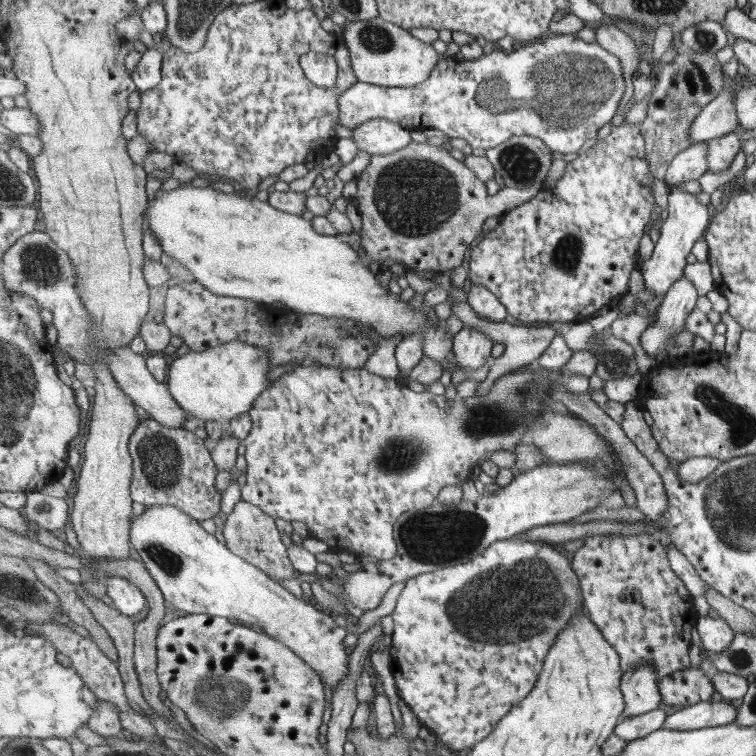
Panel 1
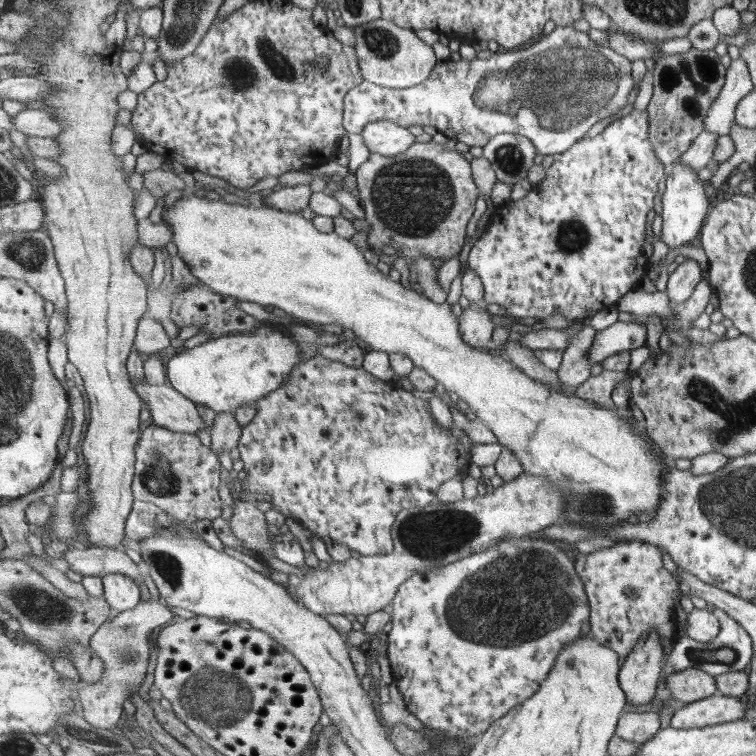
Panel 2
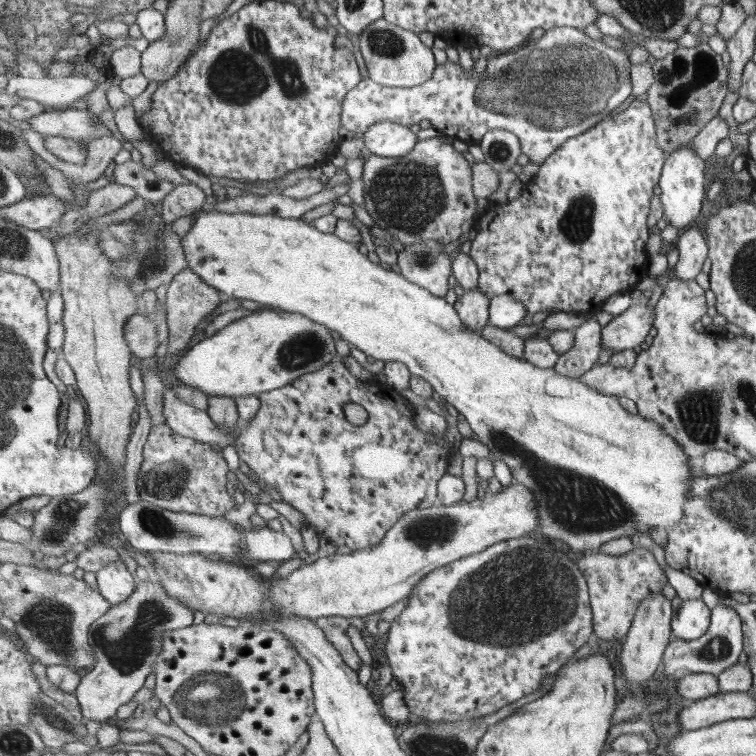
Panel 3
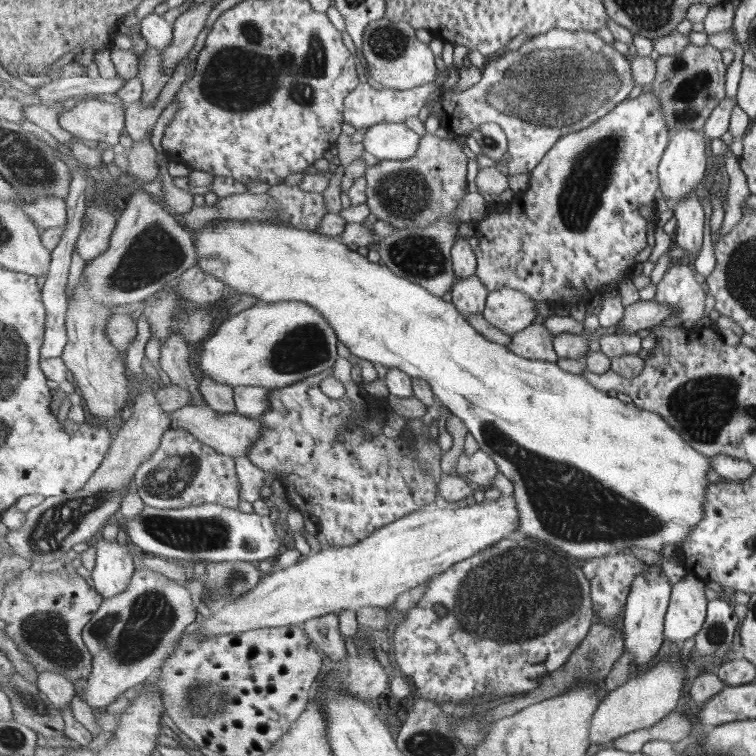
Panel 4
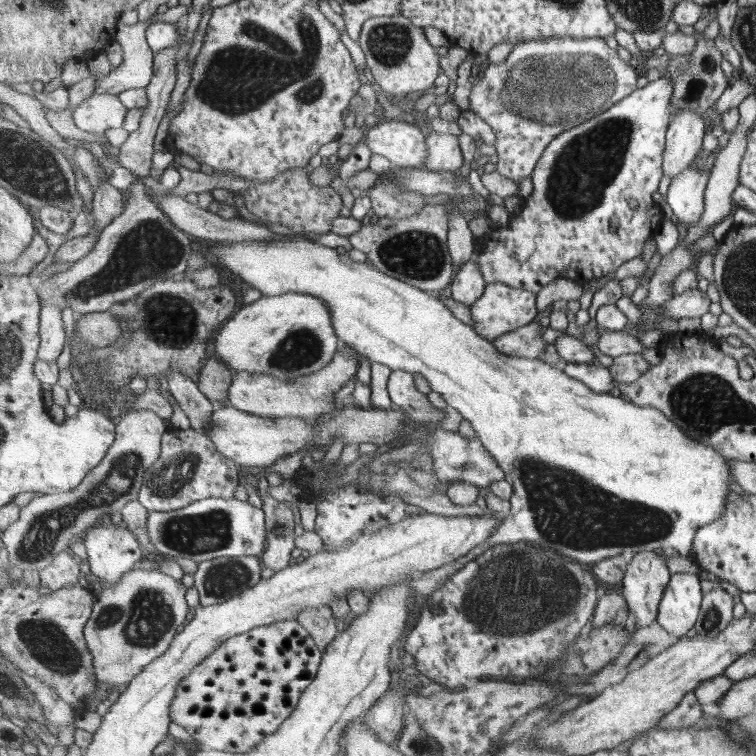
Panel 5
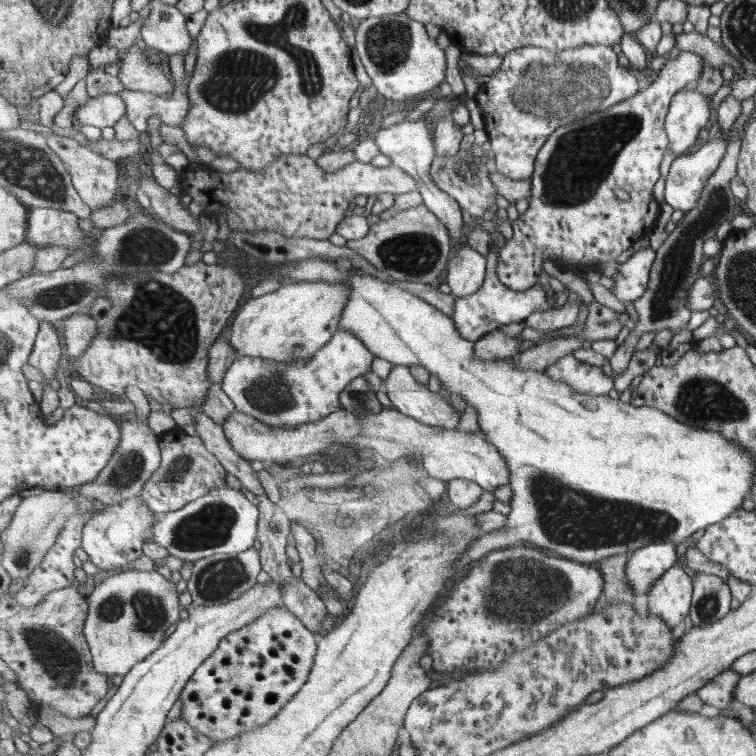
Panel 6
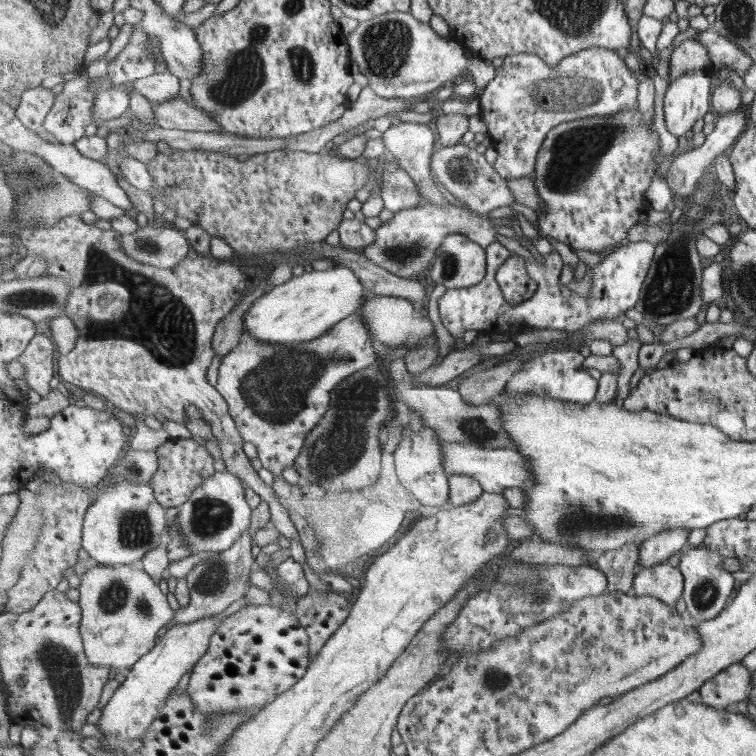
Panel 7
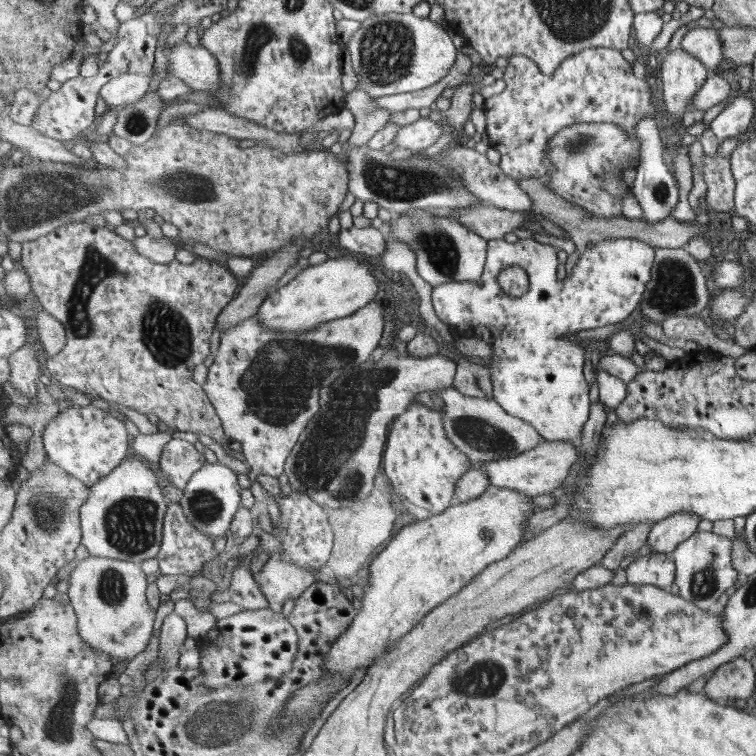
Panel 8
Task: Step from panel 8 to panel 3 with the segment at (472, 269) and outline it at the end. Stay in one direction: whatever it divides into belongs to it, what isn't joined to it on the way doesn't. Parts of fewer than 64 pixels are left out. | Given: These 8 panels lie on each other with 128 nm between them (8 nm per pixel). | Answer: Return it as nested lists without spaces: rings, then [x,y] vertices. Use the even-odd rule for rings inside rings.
[[[479,286],[469,291],[465,290],[461,297],[457,298],[454,306],[469,329],[482,332],[485,325],[489,325],[490,298]]]

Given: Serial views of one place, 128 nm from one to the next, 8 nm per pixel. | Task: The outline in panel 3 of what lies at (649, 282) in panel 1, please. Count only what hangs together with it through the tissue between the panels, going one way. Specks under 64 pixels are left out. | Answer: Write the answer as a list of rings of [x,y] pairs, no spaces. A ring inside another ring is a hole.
[[[694,142],[687,144],[686,148],[675,149],[673,153],[667,155],[659,184],[662,191],[660,198],[667,224],[675,226],[679,233],[689,229],[701,214],[703,200],[707,198],[705,172],[708,162],[697,155]]]

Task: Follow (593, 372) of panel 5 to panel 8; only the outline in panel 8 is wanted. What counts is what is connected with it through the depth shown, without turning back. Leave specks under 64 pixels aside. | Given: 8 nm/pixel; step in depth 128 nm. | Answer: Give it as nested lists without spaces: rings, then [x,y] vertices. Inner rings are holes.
[[[530,237],[528,239],[518,239],[516,243],[507,242],[504,239],[495,239],[488,242],[488,255],[483,275],[478,281],[465,281],[465,282],[447,282],[445,284],[436,286],[432,292],[432,306],[435,306],[436,316],[443,322],[447,322],[454,325],[459,333],[467,337],[478,337],[486,341],[492,349],[491,354],[491,380],[493,380],[494,399],[501,405],[509,414],[515,415],[517,418],[525,420],[525,422],[531,423],[542,434],[543,438],[547,441],[573,441],[579,446],[582,444],[582,432],[586,422],[590,420],[590,408],[591,398],[589,398],[589,392],[591,388],[585,380],[585,362],[589,355],[591,343],[587,340],[577,343],[573,340],[568,340],[566,337],[569,334],[577,334],[577,332],[583,332],[583,330],[593,330],[593,328],[601,328],[601,326],[607,326],[607,324],[618,325],[619,322],[623,322],[625,318],[629,318],[635,308],[639,306],[645,290],[649,282],[652,280],[652,270],[655,264],[656,250],[655,247],[649,246],[647,242],[641,242],[632,238],[620,238],[620,239],[605,239],[604,241],[594,243],[591,248],[583,251],[575,266],[571,270],[570,276],[566,276],[562,281],[557,276],[557,266],[559,266],[559,258],[557,258],[557,248],[551,246],[551,244],[542,244],[537,240]],[[509,266],[519,266],[526,270],[529,276],[529,291],[521,297],[511,297],[505,293],[505,289],[499,283],[500,275],[503,270],[509,268]]]

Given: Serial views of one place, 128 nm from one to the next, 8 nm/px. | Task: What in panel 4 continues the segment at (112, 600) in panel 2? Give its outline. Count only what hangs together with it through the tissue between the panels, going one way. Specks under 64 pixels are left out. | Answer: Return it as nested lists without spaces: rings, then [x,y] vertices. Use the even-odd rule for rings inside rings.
[[[101,536],[94,539],[97,550],[97,565],[91,572],[94,587],[104,597],[121,594],[129,587],[135,574],[135,556],[142,553],[129,541],[125,546],[116,539],[112,542]]]

